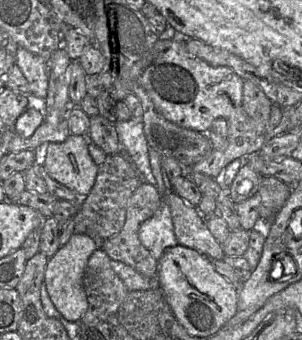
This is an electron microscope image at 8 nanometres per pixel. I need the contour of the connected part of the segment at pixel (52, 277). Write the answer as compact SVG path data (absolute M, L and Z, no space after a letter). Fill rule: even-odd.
M74 233L69 241L48 259L44 276L46 290L54 307L68 321L79 322L87 310L83 276L88 260L97 248L97 243L90 236Z

